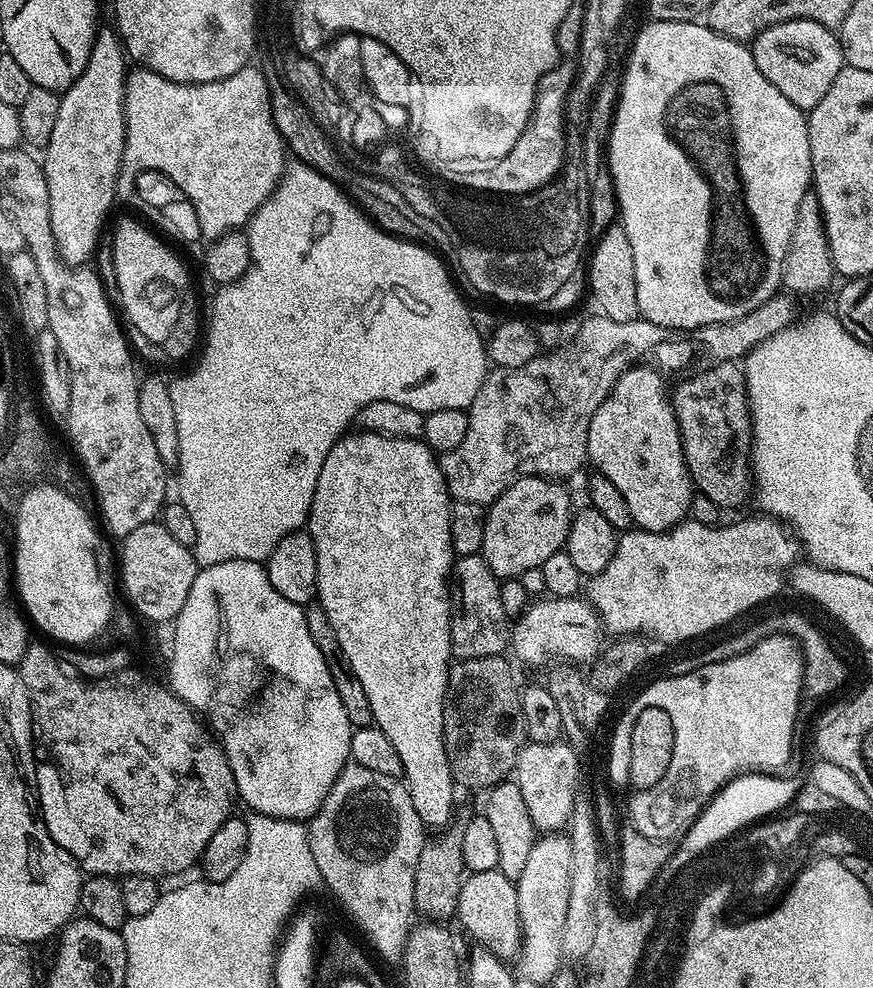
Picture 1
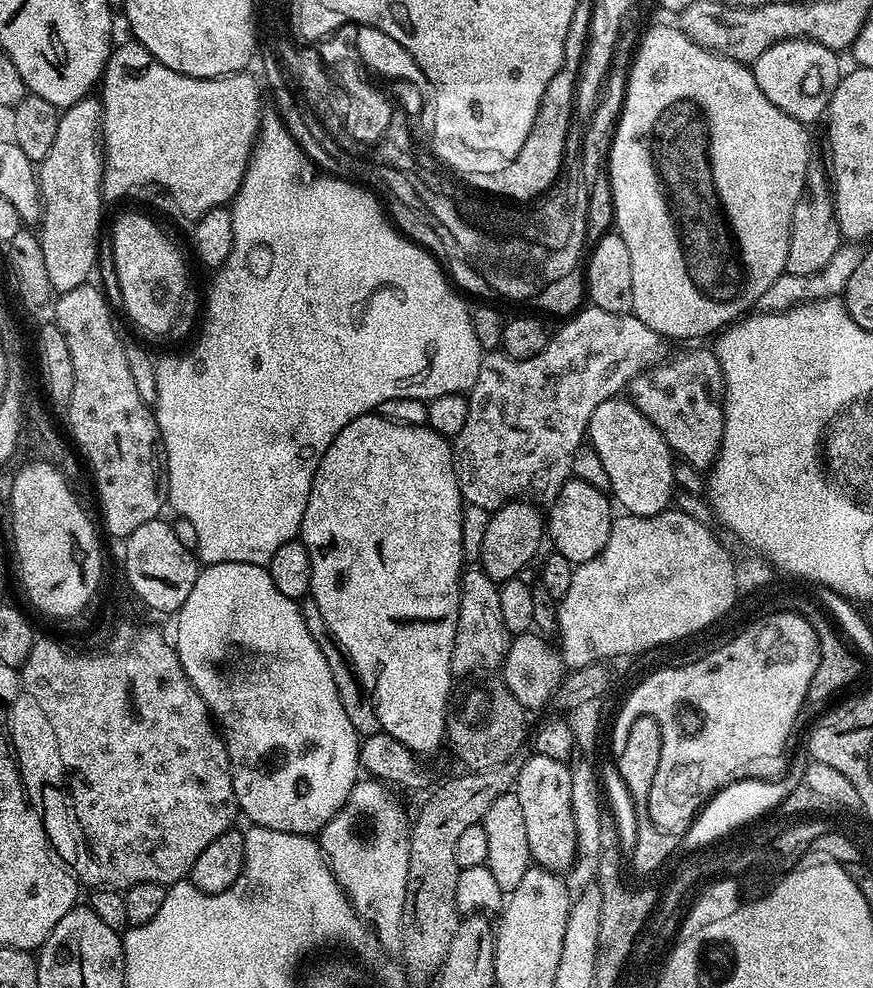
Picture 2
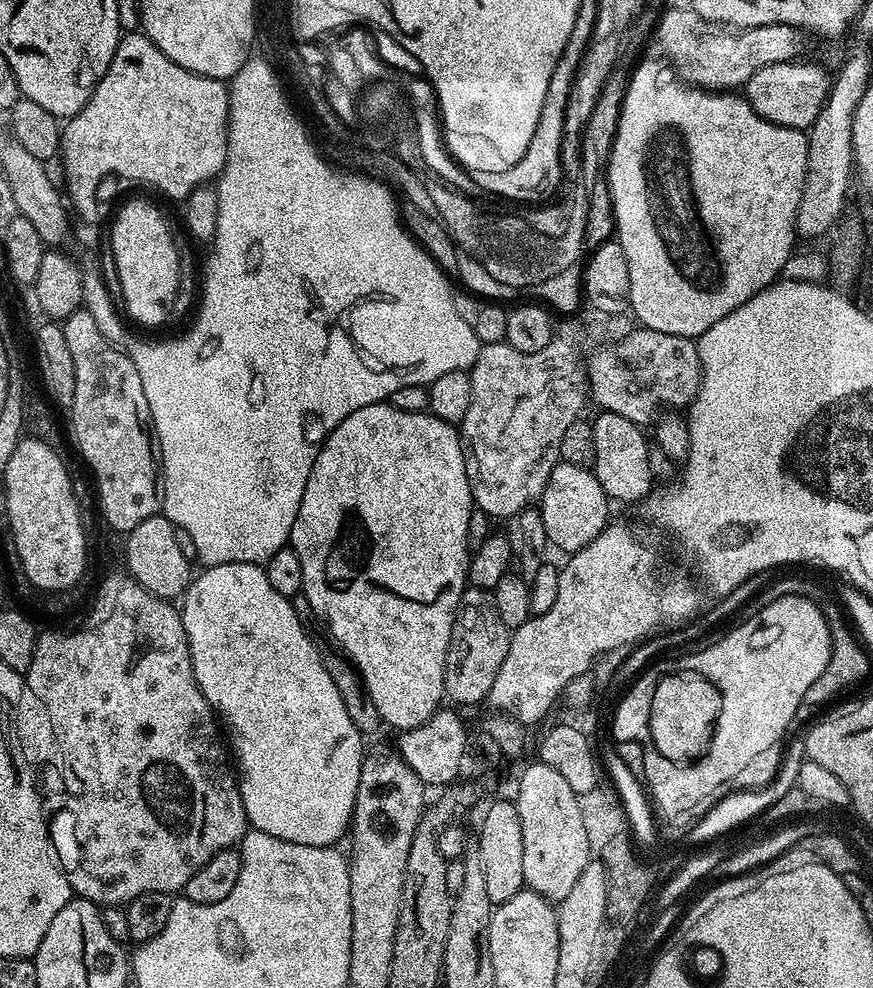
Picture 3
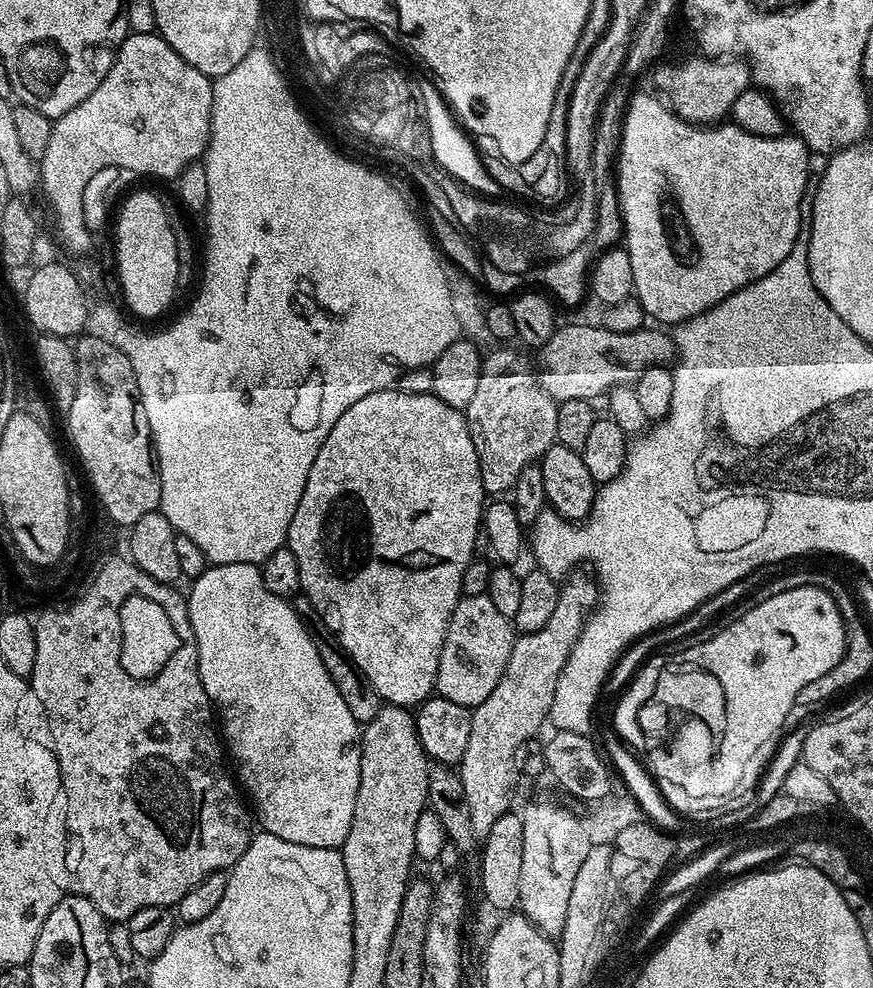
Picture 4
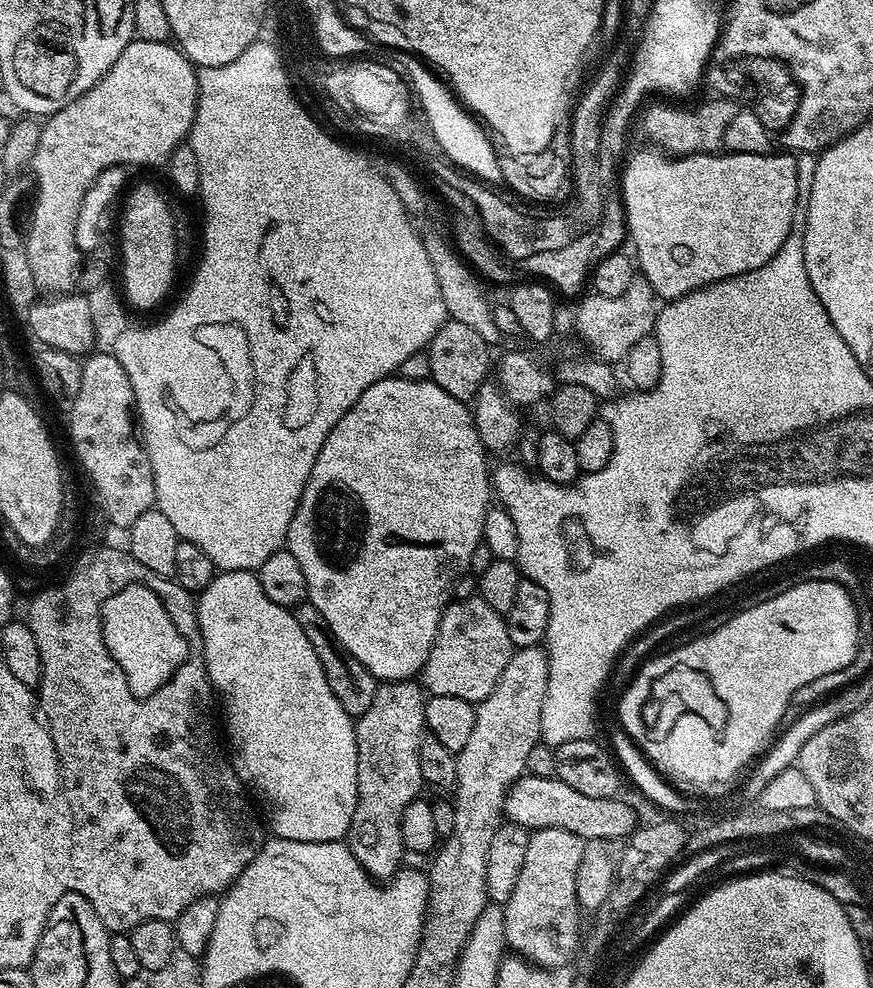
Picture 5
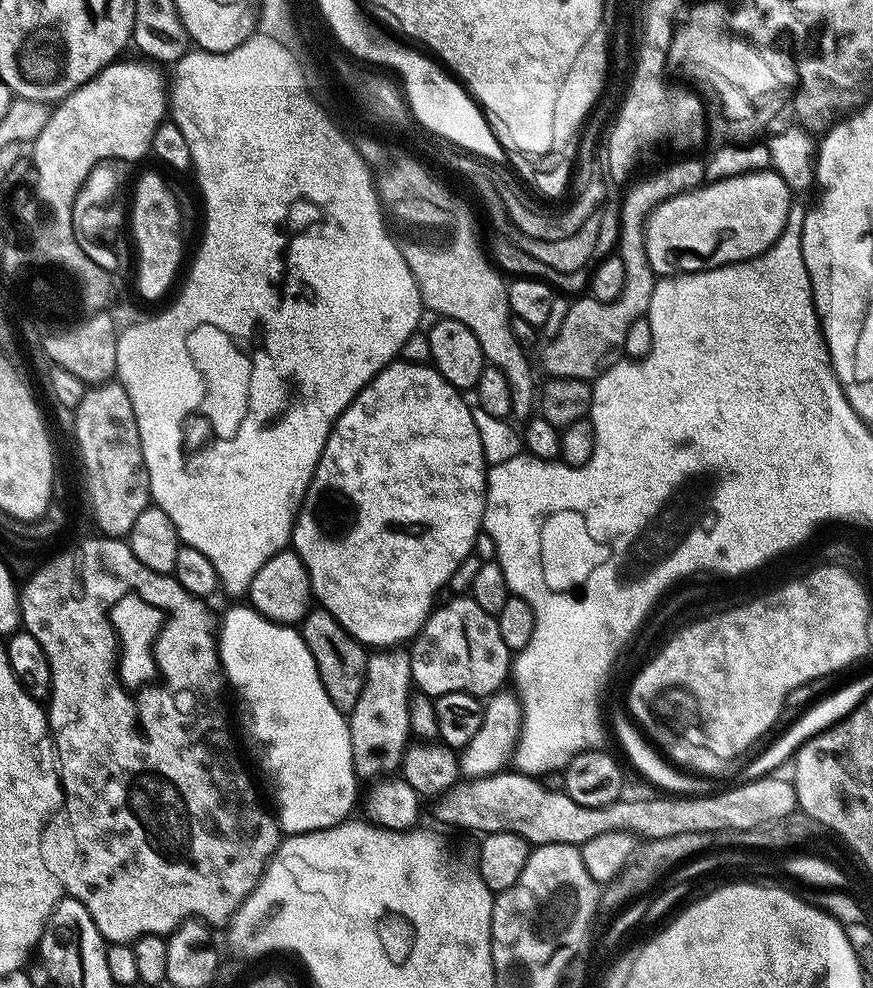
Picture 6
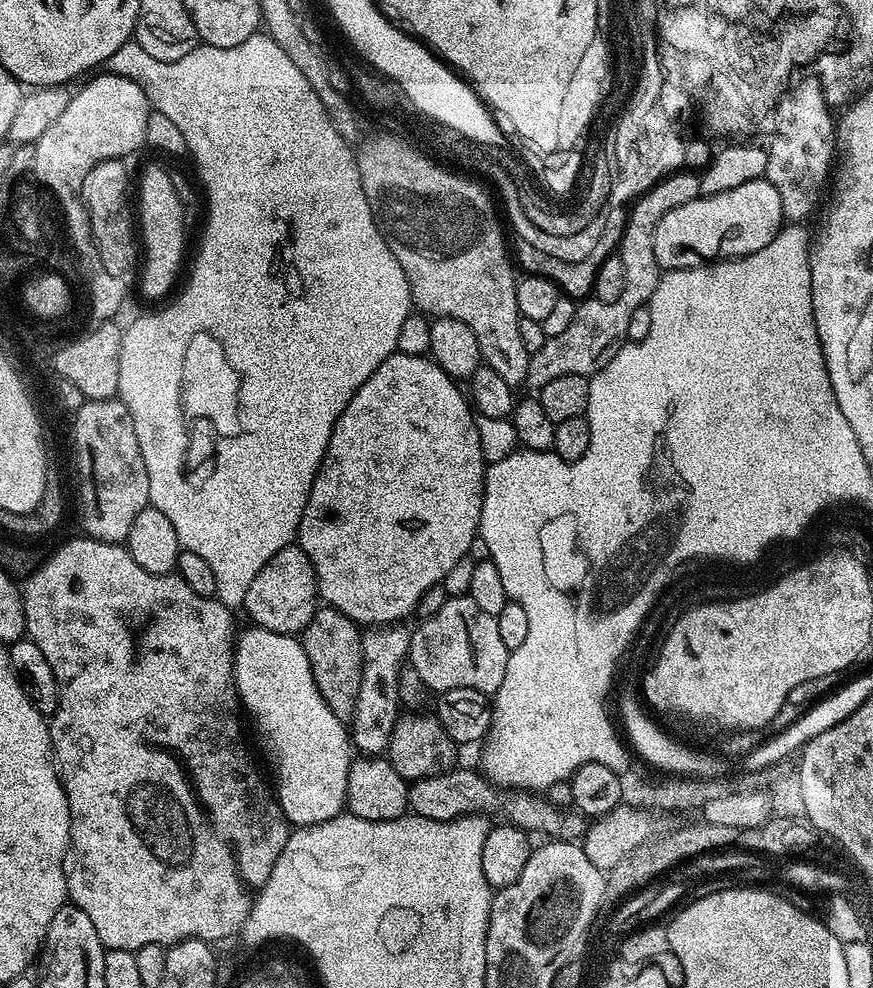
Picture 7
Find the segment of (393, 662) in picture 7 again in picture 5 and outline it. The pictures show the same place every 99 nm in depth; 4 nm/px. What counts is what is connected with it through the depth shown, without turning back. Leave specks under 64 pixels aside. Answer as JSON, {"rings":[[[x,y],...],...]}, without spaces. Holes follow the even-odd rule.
{"rings":[[[415,679],[389,680],[377,687],[370,710],[355,721],[358,798],[346,843],[377,882],[391,880],[401,867],[400,859],[406,856],[400,829],[402,810],[418,799],[420,787],[426,784],[418,766],[418,746],[426,731],[425,699],[425,689]]]}

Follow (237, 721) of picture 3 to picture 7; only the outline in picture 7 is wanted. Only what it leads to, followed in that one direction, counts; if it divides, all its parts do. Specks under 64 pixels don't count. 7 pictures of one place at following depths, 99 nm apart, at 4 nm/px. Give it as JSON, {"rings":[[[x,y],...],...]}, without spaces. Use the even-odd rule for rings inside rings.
{"rings":[[[255,626],[249,629],[249,632],[241,631],[234,644],[236,691],[240,694],[243,711],[252,715],[252,720],[268,747],[268,756],[276,771],[274,791],[280,809],[292,826],[321,824],[332,820],[345,811],[348,799],[348,768],[354,759],[350,751],[349,729],[334,715],[330,706],[326,706],[322,694],[318,694],[318,686],[312,677],[303,643],[296,636],[274,634]]]}

